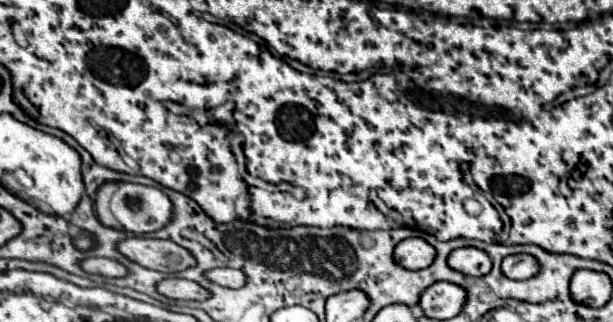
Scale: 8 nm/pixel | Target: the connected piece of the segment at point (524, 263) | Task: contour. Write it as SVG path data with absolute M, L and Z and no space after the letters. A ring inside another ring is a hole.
M515 254L503 258L501 272L511 280L527 280L539 272L539 264L529 254Z

